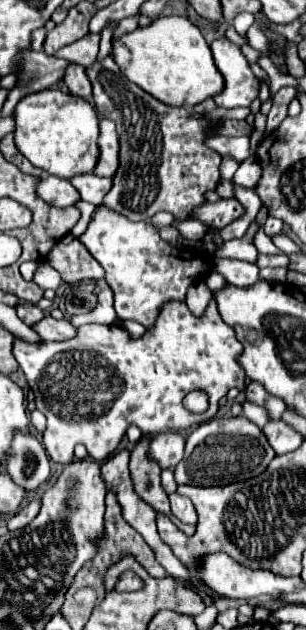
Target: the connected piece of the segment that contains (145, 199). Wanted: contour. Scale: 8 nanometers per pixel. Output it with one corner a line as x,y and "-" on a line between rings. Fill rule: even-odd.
108,56
102,62
94,62
86,68
86,74
94,86
94,106
102,118
112,118
116,122
116,132
120,138
120,164
112,178
112,188
104,196
104,204
118,214
124,214
130,220
150,220
158,212
170,212
178,222
190,220
192,210
206,204
204,194
216,190
220,182
220,162
222,156
206,146
206,140
216,136
216,128
222,124
222,118
206,118
204,114
188,112
186,108
168,106
140,86
130,82
120,68
116,66
114,58

